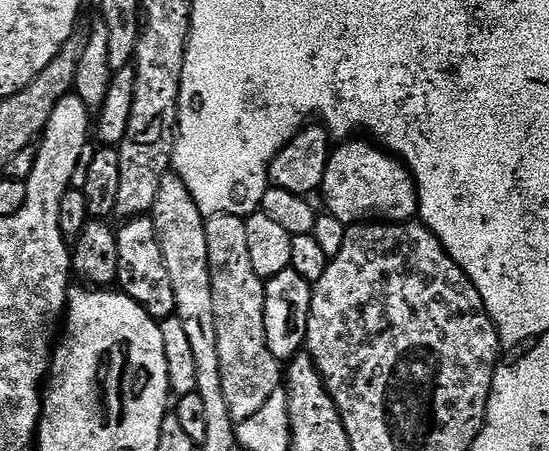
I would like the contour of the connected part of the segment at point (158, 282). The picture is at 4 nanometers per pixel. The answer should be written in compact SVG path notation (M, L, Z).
M152 216L133 217L117 229L119 243L119 275L116 284L120 292L126 293L147 315L160 323L174 316L175 291L171 287L171 275L167 271L167 263L163 263L163 247L159 247L159 239L155 231Z

